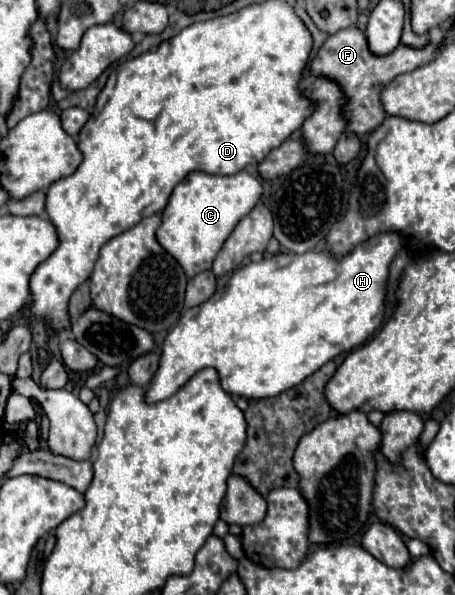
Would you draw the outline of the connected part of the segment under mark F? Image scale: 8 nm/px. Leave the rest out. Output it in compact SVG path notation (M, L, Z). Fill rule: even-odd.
M348 27L348 29L342 29L340 33L330 35L324 41L324 45L320 47L320 51L316 53L316 57L310 63L310 75L320 75L320 77L326 77L326 79L332 79L338 83L338 87L342 89L342 93L346 97L344 111L342 111L342 115L346 119L346 129L352 131L354 135L362 137L362 135L374 131L386 117L382 103L380 103L380 89L384 85L388 85L396 75L414 71L416 67L432 61L436 51L438 49L432 43L426 45L424 49L412 49L406 45L398 45L390 55L376 57L368 49L366 35L358 27Z

